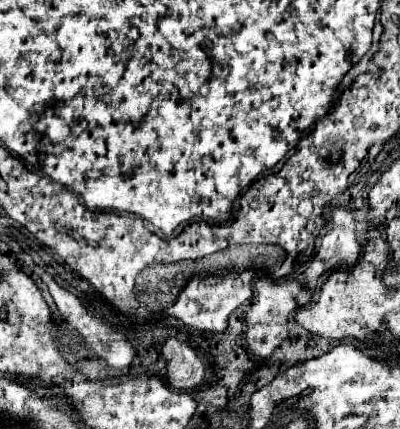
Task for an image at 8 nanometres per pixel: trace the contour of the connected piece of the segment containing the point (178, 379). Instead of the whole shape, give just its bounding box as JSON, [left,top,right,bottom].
[164,338,204,390]

